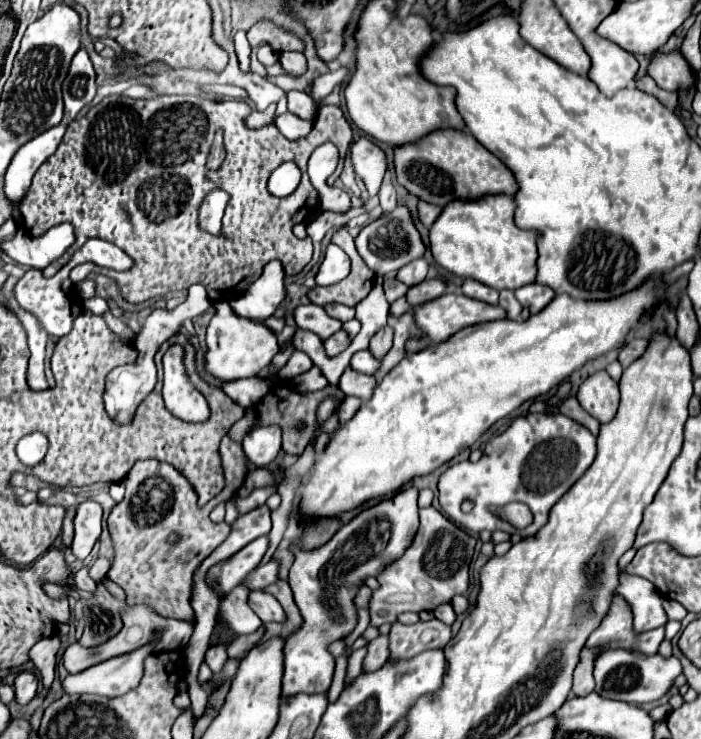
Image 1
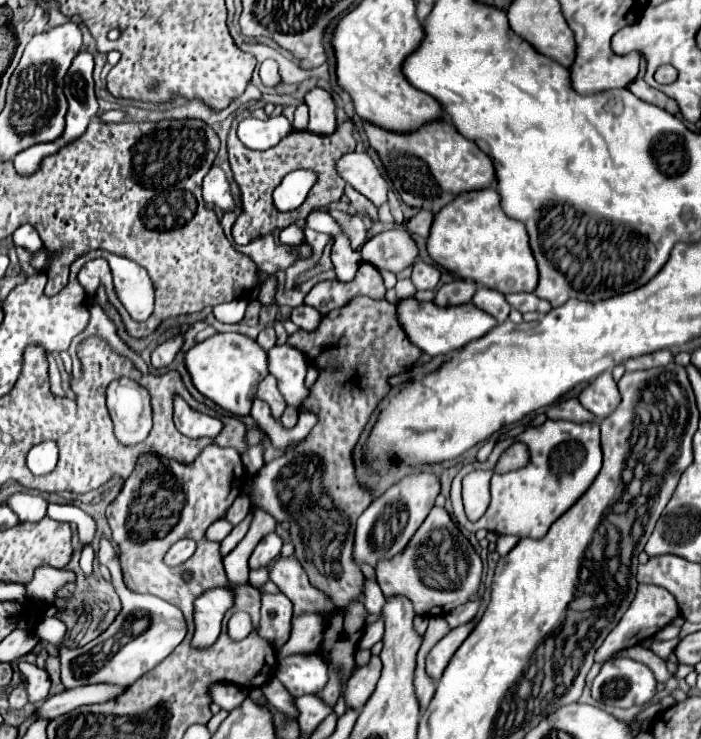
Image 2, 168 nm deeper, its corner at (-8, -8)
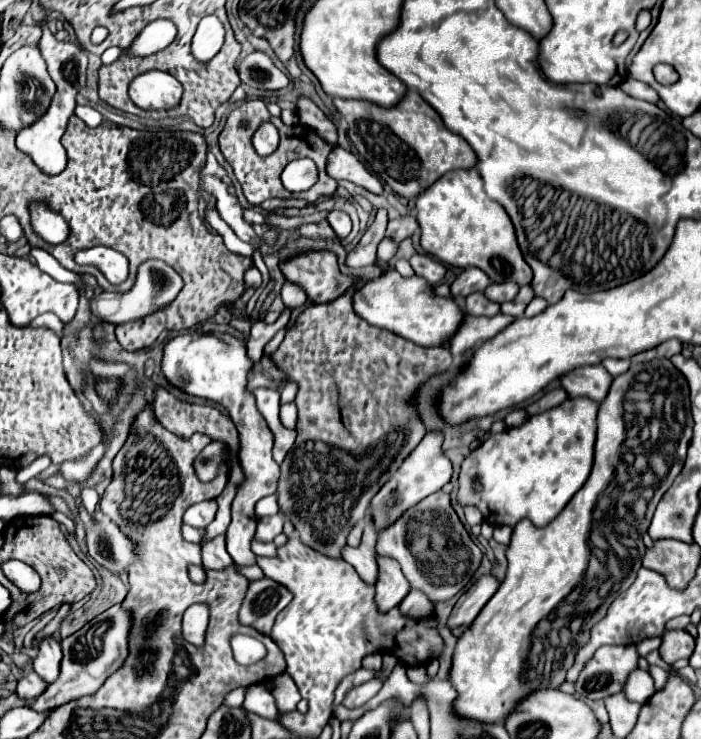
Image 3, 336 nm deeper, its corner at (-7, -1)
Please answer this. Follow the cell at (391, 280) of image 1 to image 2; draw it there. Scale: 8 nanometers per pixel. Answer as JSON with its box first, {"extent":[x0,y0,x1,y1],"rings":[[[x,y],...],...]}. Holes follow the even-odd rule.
{"extent":[394,280,416,300],"rings":[[[398,280],[394,290],[396,290],[396,298],[398,300],[406,300],[406,298],[414,296],[414,292],[416,292],[416,288],[414,288],[414,284],[410,280]]]}

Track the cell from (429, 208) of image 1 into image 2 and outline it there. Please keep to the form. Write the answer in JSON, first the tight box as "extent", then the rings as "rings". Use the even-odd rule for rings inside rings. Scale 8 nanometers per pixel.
{"extent":[408,210,434,238],"rings":[[[420,210],[408,224],[408,232],[412,234],[418,234],[422,238],[428,238],[430,234],[430,228],[432,228],[432,222],[434,222],[434,214],[428,212],[428,210]]]}

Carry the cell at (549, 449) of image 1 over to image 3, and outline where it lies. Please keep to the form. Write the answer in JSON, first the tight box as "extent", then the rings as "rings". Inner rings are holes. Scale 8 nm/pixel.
{"extent":[457,397,599,527],"rings":[[[569,397],[569,401],[561,403],[557,409],[549,409],[549,411],[545,411],[545,413],[531,415],[523,425],[519,425],[519,427],[507,427],[505,431],[495,433],[495,435],[491,435],[489,439],[485,439],[485,441],[483,441],[475,451],[471,451],[469,457],[463,461],[461,475],[459,475],[459,493],[457,493],[459,503],[461,503],[461,505],[475,505],[475,507],[483,513],[483,519],[489,521],[491,525],[509,525],[509,527],[515,527],[515,523],[521,521],[521,519],[525,519],[525,517],[529,517],[535,525],[547,525],[551,519],[555,519],[555,517],[561,513],[561,509],[563,509],[563,507],[571,501],[571,497],[583,487],[583,483],[587,481],[587,477],[589,477],[589,473],[591,473],[593,447],[595,447],[595,429],[597,429],[597,425],[595,425],[597,409],[599,409],[599,403],[589,401],[587,397],[573,397],[573,399]],[[475,481],[479,481],[479,485],[481,485],[479,491],[475,491],[475,487],[473,487]]]}

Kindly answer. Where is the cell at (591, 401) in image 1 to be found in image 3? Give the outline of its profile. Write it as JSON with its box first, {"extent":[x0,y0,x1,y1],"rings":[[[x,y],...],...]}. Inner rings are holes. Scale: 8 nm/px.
{"extent":[559,365,613,403],"rings":[[[583,365],[559,377],[561,387],[569,393],[569,397],[589,397],[597,403],[605,399],[609,393],[609,385],[613,377],[605,371],[603,365]]]}

